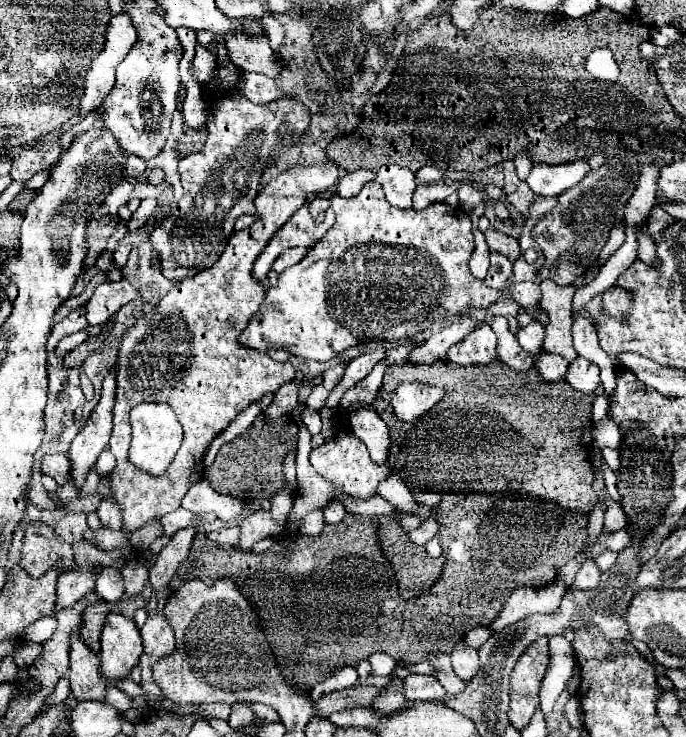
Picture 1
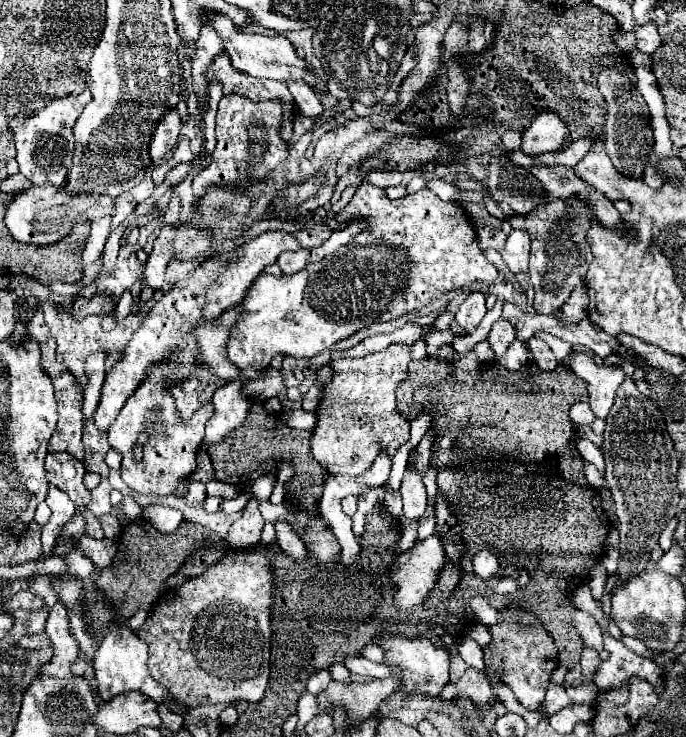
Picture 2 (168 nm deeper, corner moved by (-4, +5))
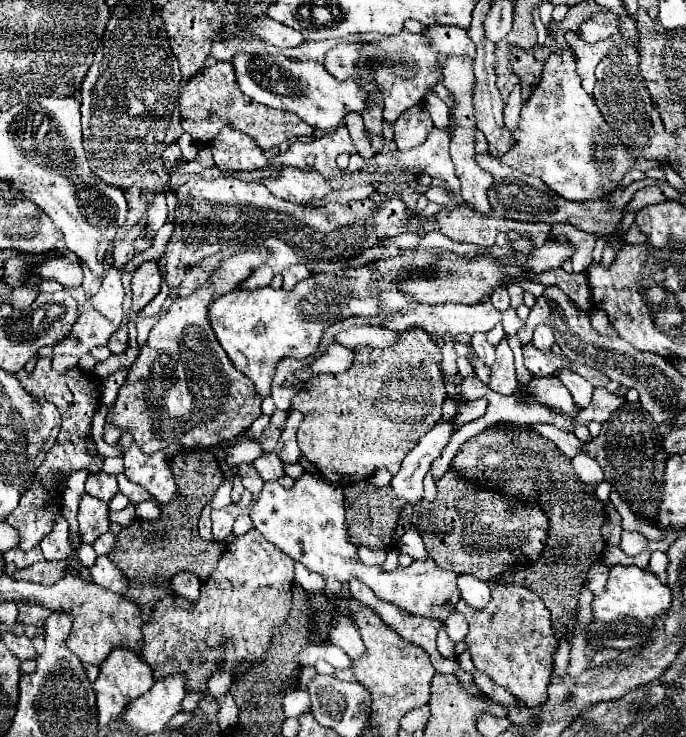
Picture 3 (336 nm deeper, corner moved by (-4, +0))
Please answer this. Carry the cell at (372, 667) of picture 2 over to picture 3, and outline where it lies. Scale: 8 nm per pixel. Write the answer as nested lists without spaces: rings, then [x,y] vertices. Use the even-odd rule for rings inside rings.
[[[322,644],[322,646],[316,646],[316,656],[320,660],[326,660],[330,662],[334,668],[338,670],[344,670],[344,668],[352,668],[352,660],[334,644]]]

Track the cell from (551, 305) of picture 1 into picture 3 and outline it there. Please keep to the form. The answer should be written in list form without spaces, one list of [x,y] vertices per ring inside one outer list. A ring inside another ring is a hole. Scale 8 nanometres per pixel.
[[[624,400],[624,404],[602,424],[600,436],[588,444],[582,444],[582,452],[600,464],[604,470],[604,480],[616,488],[618,494],[622,494],[622,500],[628,502],[636,518],[652,526],[656,524],[652,518],[656,518],[654,514],[658,512],[658,502],[662,500],[662,478],[668,460],[662,440],[662,430],[652,420],[652,416],[640,404]]]

